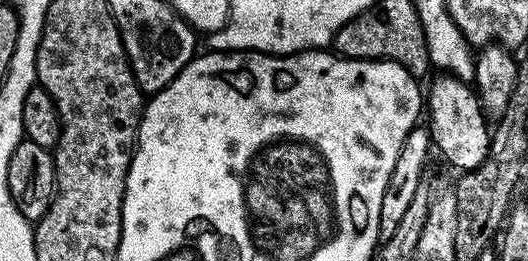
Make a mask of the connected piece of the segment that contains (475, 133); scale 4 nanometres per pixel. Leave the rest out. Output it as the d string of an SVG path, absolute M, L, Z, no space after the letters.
M447 74L437 75L437 80L426 88L426 127L432 133L435 151L444 155L444 160L461 173L482 166L492 141L489 125L484 125L486 113L480 105L471 83Z

